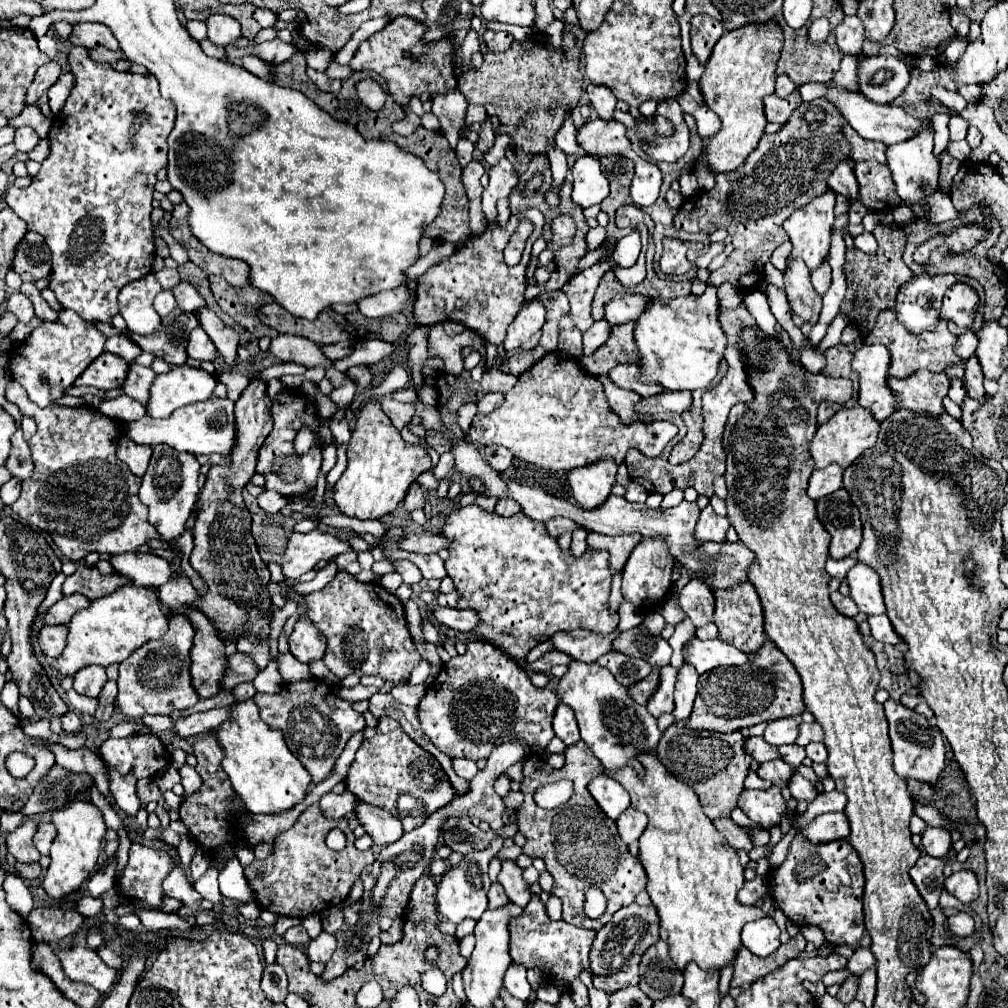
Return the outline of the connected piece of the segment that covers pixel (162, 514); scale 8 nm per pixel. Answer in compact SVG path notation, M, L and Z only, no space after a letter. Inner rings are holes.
M158 444L154 448L154 454L150 458L150 466L146 474L142 476L142 486L138 492L138 498L142 504L150 508L148 520L158 528L162 534L162 540L172 540L180 536L186 530L186 520L194 508L194 502L198 498L198 476L200 476L200 464L194 454L190 452L176 452L174 448L168 448L166 444Z

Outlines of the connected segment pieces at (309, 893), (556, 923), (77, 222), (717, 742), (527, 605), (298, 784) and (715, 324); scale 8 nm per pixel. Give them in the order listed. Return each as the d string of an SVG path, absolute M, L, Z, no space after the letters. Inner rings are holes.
M312 804L306 808L294 826L282 832L274 842L274 852L266 860L254 860L246 870L246 880L250 882L258 904L264 910L270 910L278 916L294 916L304 918L310 914L320 914L322 910L334 908L342 904L352 888L352 884L360 878L364 866L374 862L372 850L358 850L354 846L354 832L348 828L348 820L332 820L320 812L320 804ZM340 826L346 832L346 848L334 852L326 846L326 834Z
M534 894L524 908L524 914L510 922L510 956L514 964L524 964L526 968L540 968L548 978L560 980L570 986L574 978L580 978L582 972L592 974L588 960L594 938L596 930L572 926L564 920L552 920L546 914L546 906L540 902L540 896Z
M74 46L68 54L68 62L70 62L70 70L76 78L76 84L66 100L66 106L54 116L54 124L52 130L48 134L50 140L50 154L48 158L42 162L40 172L34 176L32 184L28 188L16 188L10 186L6 192L6 204L28 224L28 230L38 232L50 252L52 252L52 278L50 278L50 288L54 290L58 302L62 304L62 308L70 308L74 310L80 318L84 318L86 322L110 322L116 314L118 314L118 302L116 296L122 290L122 286L126 286L132 280L138 280L142 276L146 276L152 270L152 262L154 262L154 234L152 234L152 222L150 222L150 212L152 212L152 200L154 200L154 184L156 184L156 172L160 168L164 168L168 164L168 134L174 128L174 116L176 116L176 106L172 104L172 100L166 100L160 96L160 84L154 76L138 76L138 74L130 74L130 72L118 72L114 70L110 64L100 64L94 62L88 56L88 48L80 48Z
M672 724L664 730L664 736L656 748L656 756L672 776L688 784L698 794L704 814L710 820L718 820L732 814L738 794L744 790L744 778L750 772L752 756L748 756L744 740L746 736L738 730L732 734L718 734Z
M480 506L454 510L442 534L452 538L446 572L462 594L458 608L472 608L480 616L480 626L474 634L468 632L468 638L482 638L522 660L538 642L560 630L584 628L596 634L616 630L618 616L608 608L612 582L608 552L586 550L580 560L572 558L572 552L564 552L542 522L528 520L522 512L504 518ZM572 610L574 618L560 618Z
M254 700L240 702L232 706L232 720L218 728L218 742L226 756L222 768L228 774L234 790L252 814L282 814L292 810L306 798L312 778L300 760L288 750L284 734L280 730L270 730L260 718Z
M708 284L702 296L688 294L672 300L654 298L646 312L636 320L634 338L642 360L642 382L658 382L670 392L708 388L718 374L720 360L724 360L724 350L728 346L728 338L718 320L716 286Z

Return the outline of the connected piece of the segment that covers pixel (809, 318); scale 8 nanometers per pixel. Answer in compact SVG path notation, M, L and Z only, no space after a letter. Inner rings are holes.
M788 260L784 270L784 282L792 312L814 326L822 310L822 296L814 290L810 282L810 270L800 260Z

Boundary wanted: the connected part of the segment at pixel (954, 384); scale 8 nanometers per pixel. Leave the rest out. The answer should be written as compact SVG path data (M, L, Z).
M952 380L950 382L950 392L948 392L948 398L956 404L960 404L960 400L964 400L964 396L968 396L966 388L964 388L964 382L962 380Z

